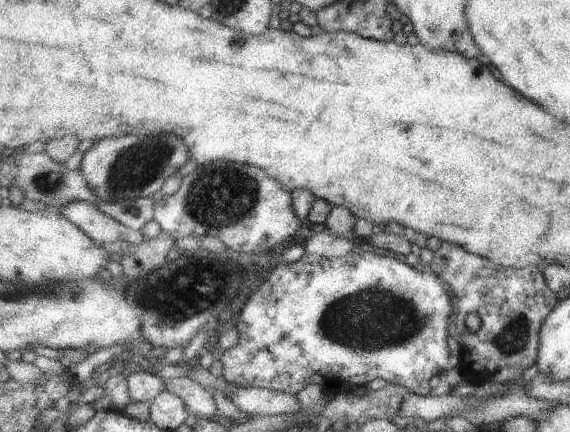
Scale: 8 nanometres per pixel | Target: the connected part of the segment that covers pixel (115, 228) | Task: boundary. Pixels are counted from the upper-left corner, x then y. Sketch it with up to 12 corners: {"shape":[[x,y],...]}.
{"shape":[[76,200],[57,209],[97,245],[147,240],[108,217]]}

